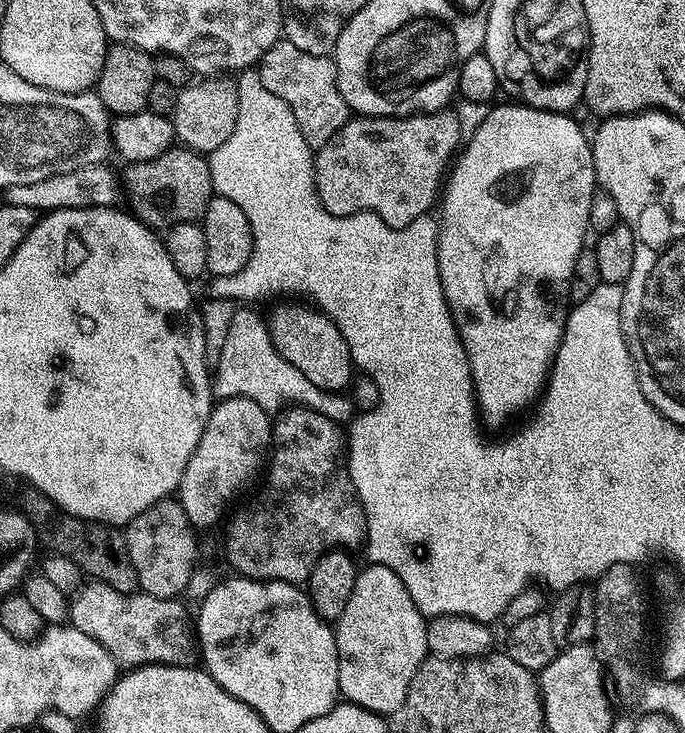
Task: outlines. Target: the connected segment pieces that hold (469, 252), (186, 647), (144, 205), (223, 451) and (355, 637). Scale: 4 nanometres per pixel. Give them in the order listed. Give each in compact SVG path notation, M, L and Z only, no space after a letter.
M519 102L507 103L497 103L495 106L489 107L486 120L478 126L475 133L467 137L462 151L455 157L454 163L447 173L446 183L442 188L444 209L441 210L440 216L438 215L440 229L438 274L448 308L452 312L452 321L456 324L464 352L468 355L468 365L472 371L472 390L476 393L476 406L485 425L487 425L486 423L504 424L511 416L518 415L523 408L530 407L529 409L531 409L541 399L552 361L556 359L560 340L564 337L566 319L566 308L563 308L552 296L564 296L569 291L569 280L574 274L575 259L586 247L584 235L589 235L590 232L588 226L590 198L598 190L589 137L586 132L584 136L585 129L574 123L571 115L562 112L547 112L541 108L530 108Z
M92 580L71 597L70 624L71 627L82 630L82 634L90 634L90 638L101 644L116 659L117 665L125 669L143 668L145 664L169 664L190 668L198 660L198 636L194 631L193 621L188 621L188 612L180 602L176 598L167 600L157 596L145 596L139 590L133 593L119 592L103 584L101 580Z
M173 146L158 158L128 164L122 172L122 196L128 199L127 211L153 230L167 230L176 224L203 221L206 206L214 195L207 159L199 152Z
M230 398L213 407L206 430L202 430L202 438L198 438L198 446L194 446L194 454L190 454L186 470L182 470L178 489L182 510L197 529L208 528L220 519L221 523L229 511L228 503L255 478L259 468L261 471L265 467L273 423L273 417L250 398Z
M369 563L356 573L346 610L334 621L338 646L338 686L347 703L377 714L399 713L410 682L429 655L428 620L414 606L402 578L381 564Z

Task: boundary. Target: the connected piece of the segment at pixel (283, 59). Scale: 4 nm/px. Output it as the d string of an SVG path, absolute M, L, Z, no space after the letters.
M283 38L277 40L264 57L258 62L258 71L266 90L282 98L290 110L294 110L294 118L298 122L298 130L302 130L302 138L309 148L318 150L338 134L338 130L350 119L348 103L338 90L336 62L332 56L306 54L306 50L298 50L294 42Z

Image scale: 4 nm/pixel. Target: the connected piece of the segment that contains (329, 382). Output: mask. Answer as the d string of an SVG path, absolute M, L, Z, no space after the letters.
M311 303L280 304L272 313L267 313L268 333L282 358L302 370L314 386L327 392L344 392L352 383L354 365L352 355L346 346L346 338L326 313L317 310Z

